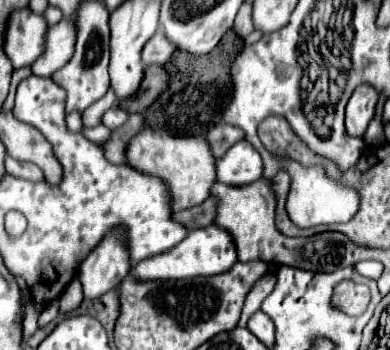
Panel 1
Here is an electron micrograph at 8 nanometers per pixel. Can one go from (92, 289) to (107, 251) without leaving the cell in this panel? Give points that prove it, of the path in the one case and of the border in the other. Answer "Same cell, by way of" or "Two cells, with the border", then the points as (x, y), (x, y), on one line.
Same cell, by way of (96, 270)

